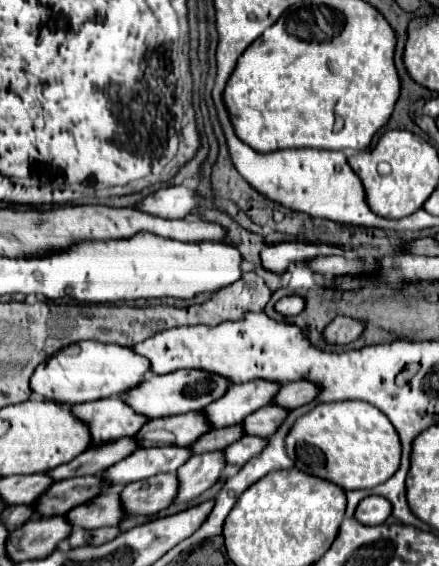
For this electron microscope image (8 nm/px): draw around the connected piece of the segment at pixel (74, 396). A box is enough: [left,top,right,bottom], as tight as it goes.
[31,341,151,405]

